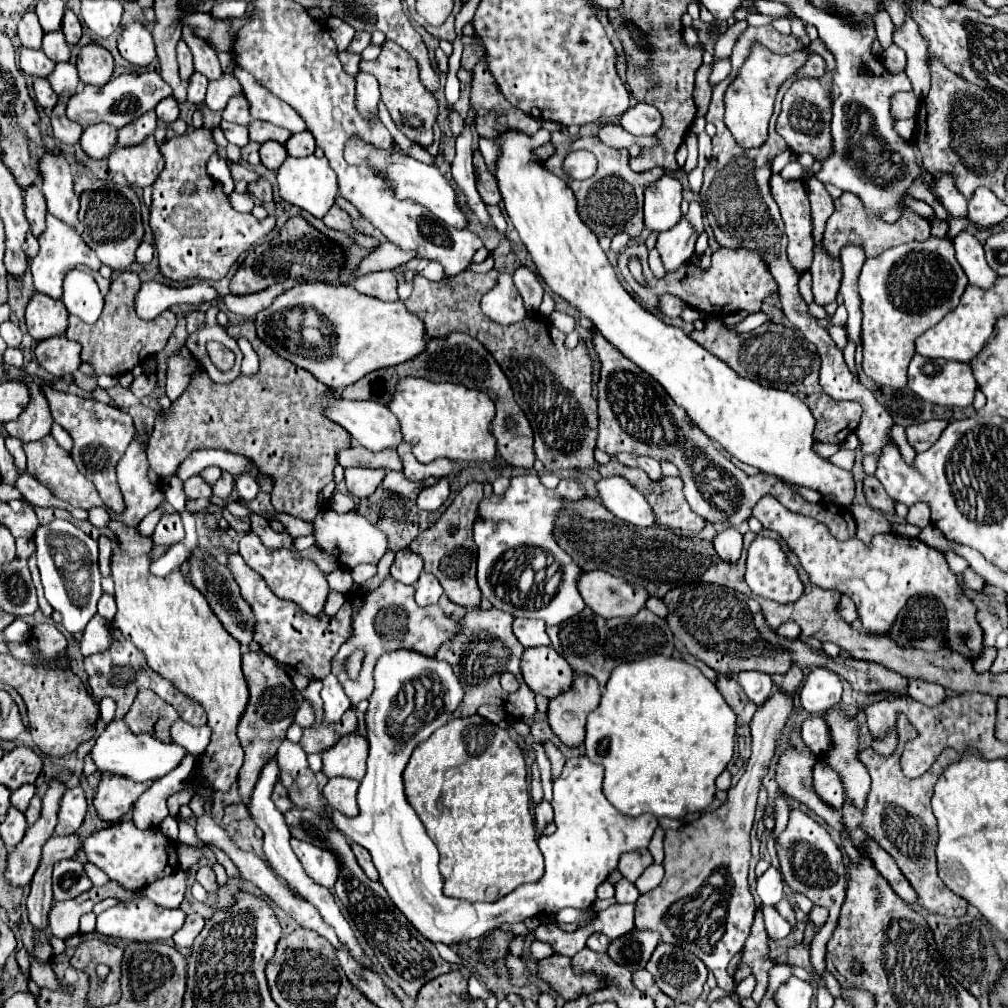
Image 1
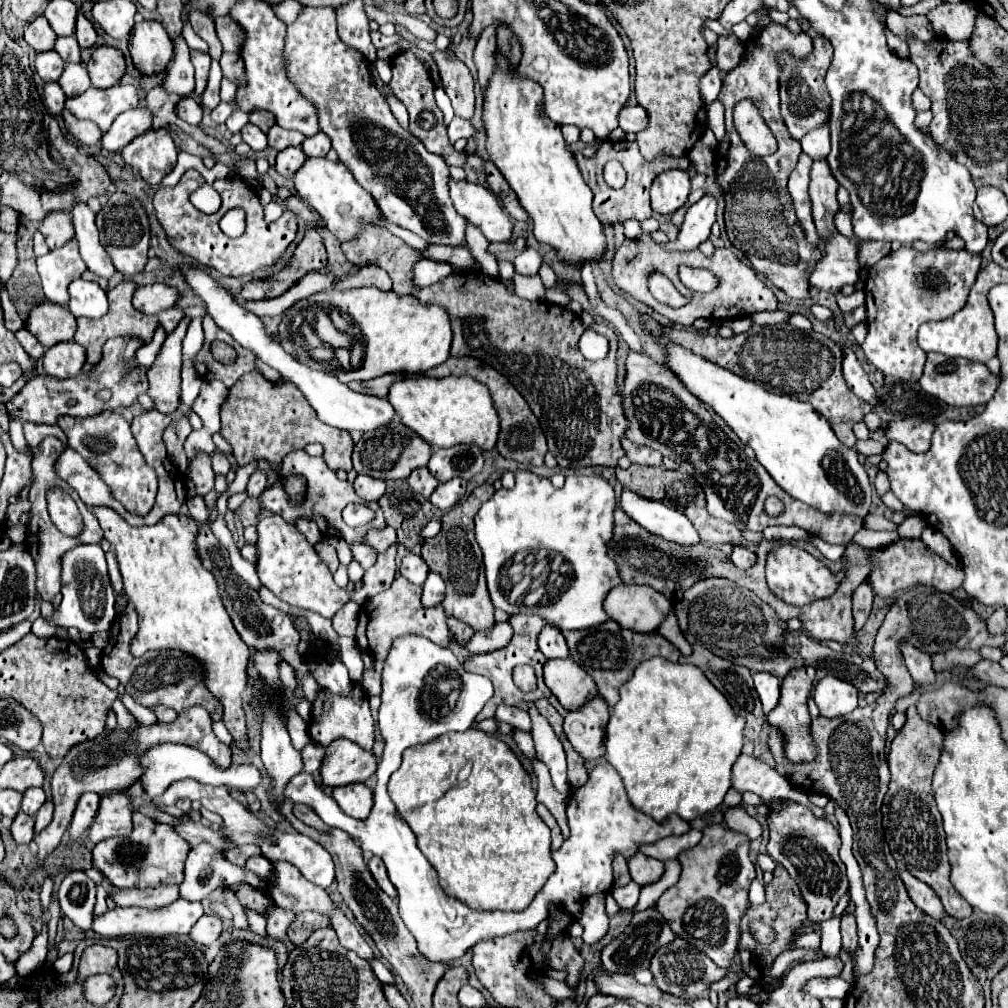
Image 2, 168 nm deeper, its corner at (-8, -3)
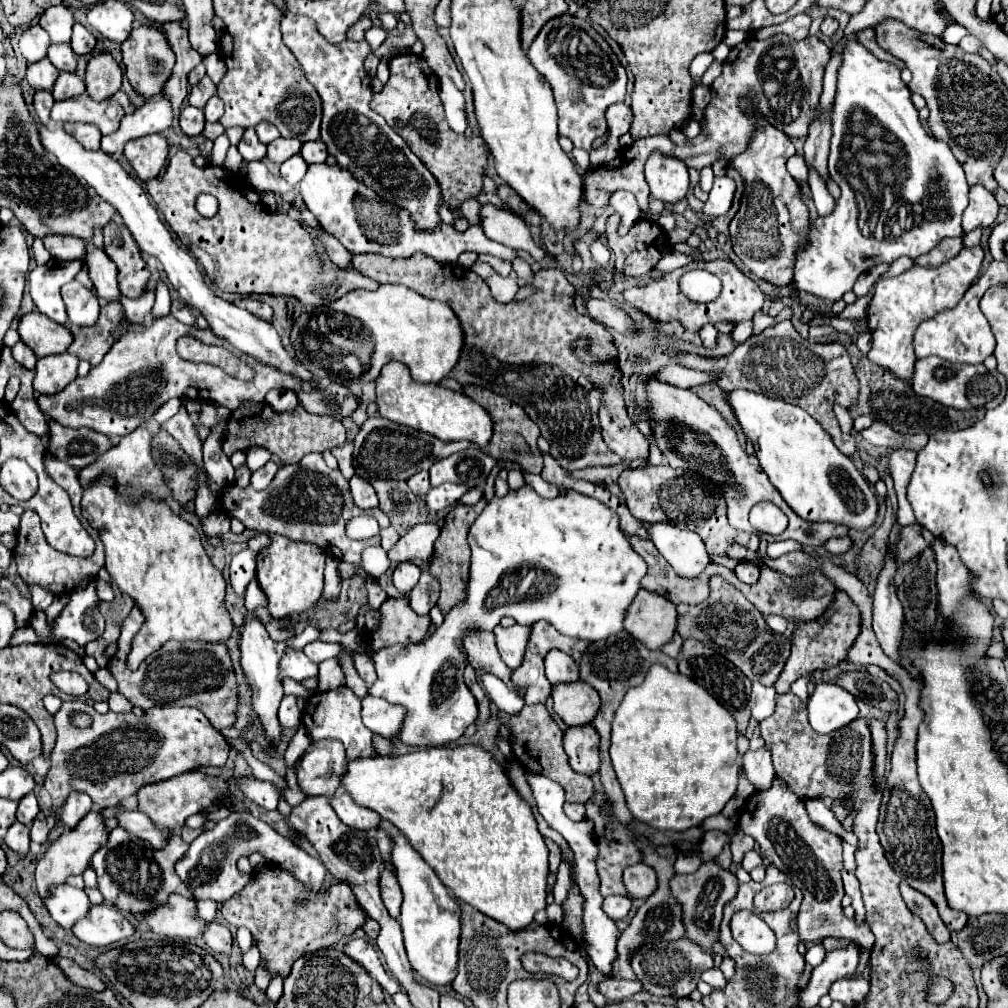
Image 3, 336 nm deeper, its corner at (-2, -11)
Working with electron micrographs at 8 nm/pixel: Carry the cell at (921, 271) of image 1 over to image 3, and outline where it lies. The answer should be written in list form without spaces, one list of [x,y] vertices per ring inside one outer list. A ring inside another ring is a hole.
[[[973,246],[973,248],[963,248],[959,256],[937,268],[913,266],[895,278],[879,280],[871,306],[867,310],[869,330],[873,336],[873,348],[867,354],[867,358],[873,364],[879,364],[881,368],[893,372],[897,378],[911,380],[913,364],[917,360],[911,342],[917,324],[935,316],[941,310],[953,308],[977,278],[981,262],[983,262],[983,248]]]

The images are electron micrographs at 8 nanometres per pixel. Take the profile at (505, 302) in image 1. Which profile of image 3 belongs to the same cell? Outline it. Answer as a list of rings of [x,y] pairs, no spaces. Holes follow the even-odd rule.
[[[479,254],[481,262],[489,262],[497,272],[503,272],[503,276],[509,276],[511,272],[511,262],[509,260],[501,260],[497,256],[489,256],[489,254]]]

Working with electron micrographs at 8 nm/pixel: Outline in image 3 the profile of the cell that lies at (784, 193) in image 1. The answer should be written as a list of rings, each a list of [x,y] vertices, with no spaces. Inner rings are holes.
[[[791,156],[787,160],[787,170],[791,172],[791,176],[797,180],[797,182],[807,182],[807,164],[805,164],[805,158],[803,156]]]

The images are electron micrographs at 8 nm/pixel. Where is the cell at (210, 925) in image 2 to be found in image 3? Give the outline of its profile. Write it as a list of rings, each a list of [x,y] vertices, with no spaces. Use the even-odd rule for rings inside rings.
[[[211,922],[207,926],[207,932],[205,932],[205,942],[213,952],[229,954],[231,952],[231,944],[233,944],[233,936],[231,936],[231,930],[227,926]]]

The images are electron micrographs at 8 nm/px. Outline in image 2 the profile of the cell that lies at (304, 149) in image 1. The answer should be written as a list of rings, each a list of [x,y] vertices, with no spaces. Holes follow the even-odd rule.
[[[319,132],[319,134],[311,136],[311,138],[305,138],[301,148],[303,148],[305,156],[309,156],[309,158],[311,156],[325,156],[331,150],[331,140],[323,132]]]

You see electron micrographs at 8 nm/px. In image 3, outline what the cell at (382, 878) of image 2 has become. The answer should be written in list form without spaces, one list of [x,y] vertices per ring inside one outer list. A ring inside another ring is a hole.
[[[383,870],[383,880],[381,880],[381,892],[383,892],[383,902],[389,910],[389,914],[397,920],[399,918],[399,912],[401,912],[401,902],[403,902],[403,892],[401,892],[401,886],[397,882],[397,878]]]

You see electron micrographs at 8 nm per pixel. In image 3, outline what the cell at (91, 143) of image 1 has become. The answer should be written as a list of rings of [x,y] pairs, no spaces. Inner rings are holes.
[[[157,96],[149,100],[139,110],[129,116],[123,116],[117,132],[101,138],[101,150],[107,154],[115,154],[125,146],[125,142],[135,140],[139,136],[147,136],[153,132],[165,132],[173,122],[173,108],[165,96]]]

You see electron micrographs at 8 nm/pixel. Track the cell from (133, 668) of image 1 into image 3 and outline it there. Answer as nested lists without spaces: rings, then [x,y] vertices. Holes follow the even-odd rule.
[[[139,606],[131,610],[123,622],[119,636],[119,650],[109,662],[109,672],[119,682],[119,692],[133,704],[143,710],[153,706],[193,706],[199,708],[213,724],[213,728],[231,728],[237,720],[237,680],[235,668],[229,656],[229,648],[223,642],[177,642],[169,640],[157,652],[147,656],[137,670],[129,670],[127,654],[131,648],[133,636],[143,626],[145,616]]]

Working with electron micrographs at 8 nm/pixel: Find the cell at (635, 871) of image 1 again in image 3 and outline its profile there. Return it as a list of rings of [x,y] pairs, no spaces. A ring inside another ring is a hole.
[[[635,864],[635,866],[629,866],[625,872],[623,872],[623,882],[631,894],[631,898],[649,898],[655,888],[657,888],[657,876],[655,876],[655,870],[647,864]]]

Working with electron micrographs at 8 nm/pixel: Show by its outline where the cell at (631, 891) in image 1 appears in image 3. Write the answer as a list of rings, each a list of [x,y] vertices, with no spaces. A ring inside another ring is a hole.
[[[607,896],[603,900],[603,910],[615,918],[615,920],[623,920],[629,910],[631,910],[631,898],[625,898],[625,896]]]

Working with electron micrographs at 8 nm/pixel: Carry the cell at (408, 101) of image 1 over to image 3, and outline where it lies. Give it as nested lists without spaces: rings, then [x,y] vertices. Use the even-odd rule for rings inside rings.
[[[413,52],[393,56],[389,60],[389,68],[391,78],[381,92],[373,94],[371,108],[387,120],[387,124],[407,142],[407,146],[435,176],[445,206],[457,208],[467,198],[477,198],[483,188],[483,176],[489,158],[489,148],[481,134],[471,134],[465,138],[463,134],[455,134],[449,128],[443,102],[439,98],[439,78],[431,72],[421,56]]]

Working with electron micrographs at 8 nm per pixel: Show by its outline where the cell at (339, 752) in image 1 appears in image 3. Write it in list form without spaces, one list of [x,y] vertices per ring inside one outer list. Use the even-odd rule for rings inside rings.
[[[339,740],[313,742],[295,762],[297,784],[309,796],[331,796],[339,788],[339,772],[345,764],[347,756]]]

